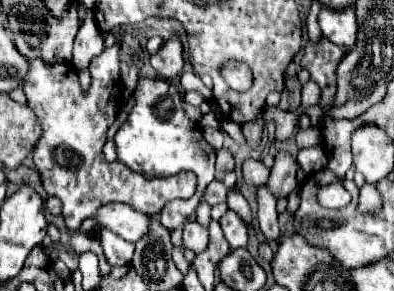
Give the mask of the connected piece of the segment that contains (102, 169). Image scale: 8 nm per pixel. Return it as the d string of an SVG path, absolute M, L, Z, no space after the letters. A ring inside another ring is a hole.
M112 45L112 49L104 49L92 60L88 69L91 85L86 95L80 89L76 69L72 69L66 63L48 67L44 61L34 59L30 61L28 79L22 85L28 97L28 105L38 115L42 125L42 137L34 147L34 165L40 171L44 189L62 199L62 217L66 221L66 227L78 231L84 219L96 215L98 207L114 201L132 205L134 209L146 215L156 215L168 201L190 199L190 195L194 195L196 191L194 173L178 173L176 177L146 181L142 173L128 171L124 163L106 161L102 147L106 141L108 127L116 119L116 103L120 111L118 45ZM138 189L142 195L138 193Z

